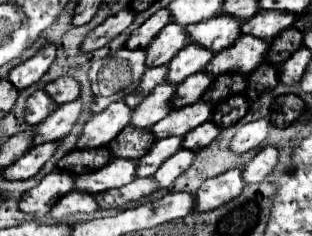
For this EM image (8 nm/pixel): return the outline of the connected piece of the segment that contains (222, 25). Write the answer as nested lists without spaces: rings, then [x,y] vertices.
[[[214,16],[212,20],[202,20],[200,24],[186,26],[188,42],[204,46],[212,52],[220,52],[228,48],[240,36],[242,20],[234,16]]]

